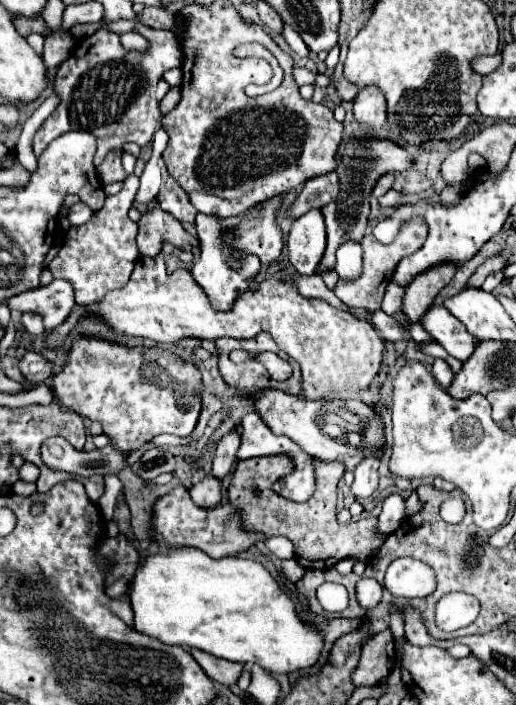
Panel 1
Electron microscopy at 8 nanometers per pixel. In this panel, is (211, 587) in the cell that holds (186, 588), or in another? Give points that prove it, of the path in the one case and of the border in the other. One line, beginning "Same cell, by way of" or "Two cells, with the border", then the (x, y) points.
Same cell, by way of (198, 587)

